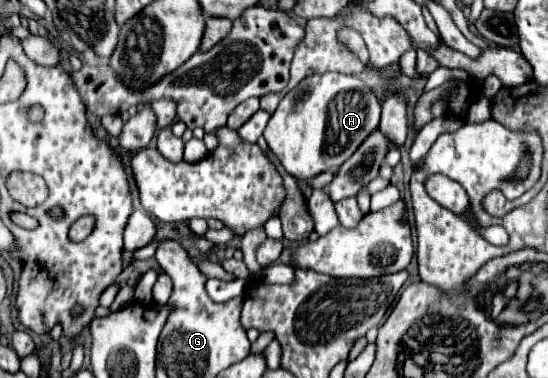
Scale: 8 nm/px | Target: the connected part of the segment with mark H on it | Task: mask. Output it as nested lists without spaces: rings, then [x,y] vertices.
[[[324,73],[324,75],[310,75],[298,83],[292,91],[284,95],[278,109],[270,115],[270,121],[264,129],[264,139],[280,161],[280,165],[298,181],[308,181],[324,171],[338,169],[356,149],[358,145],[378,127],[380,121],[380,101],[370,87],[366,87],[354,75],[342,73]]]

